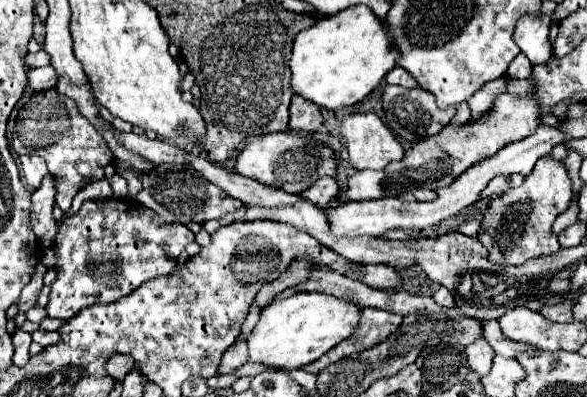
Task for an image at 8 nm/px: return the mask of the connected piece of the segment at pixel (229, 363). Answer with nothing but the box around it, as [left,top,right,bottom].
[217,341,247,375]

